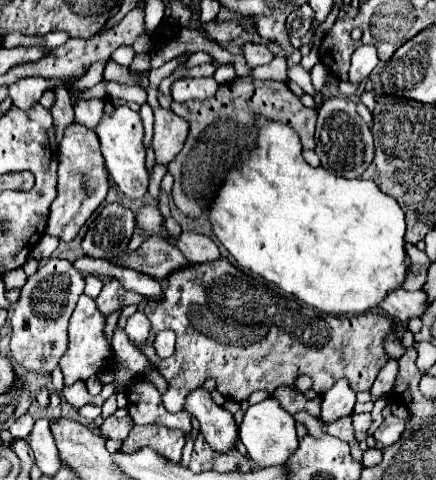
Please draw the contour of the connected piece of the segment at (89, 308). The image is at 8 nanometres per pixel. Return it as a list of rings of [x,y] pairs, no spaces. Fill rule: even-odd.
[[[80,296],[74,314],[70,318],[70,328],[68,328],[68,350],[64,352],[64,356],[60,358],[60,368],[64,374],[64,386],[72,386],[78,380],[88,380],[90,376],[98,374],[100,370],[112,368],[114,366],[114,354],[110,344],[106,342],[102,330],[104,330],[106,318],[98,312],[96,302],[88,296]]]

